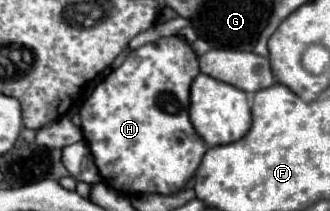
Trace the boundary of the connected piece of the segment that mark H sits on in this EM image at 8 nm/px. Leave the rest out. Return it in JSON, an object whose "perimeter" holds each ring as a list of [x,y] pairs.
{"perimeter":[[[170,36],[130,52],[130,56],[92,90],[80,110],[82,134],[108,186],[124,194],[176,194],[194,176],[206,152],[204,140],[196,134],[188,118],[190,84],[196,74],[200,74],[196,52],[182,38]]]}

